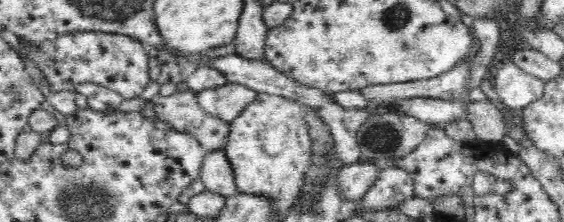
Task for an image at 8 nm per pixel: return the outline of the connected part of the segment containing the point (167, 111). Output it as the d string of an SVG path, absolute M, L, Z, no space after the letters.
M175 91L170 96L155 95L156 118L171 124L173 130L191 133L209 151L224 148L228 123L211 117L197 106L195 92Z

